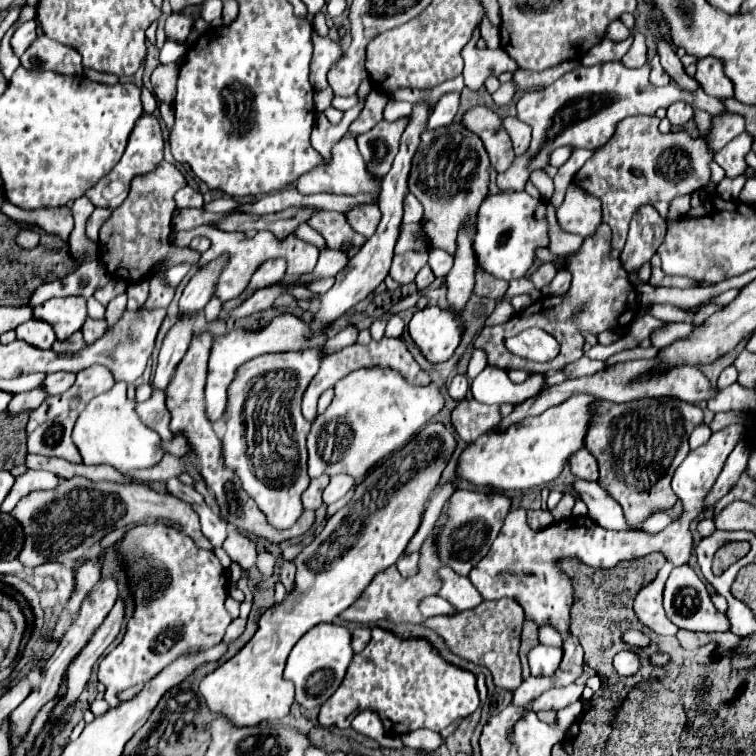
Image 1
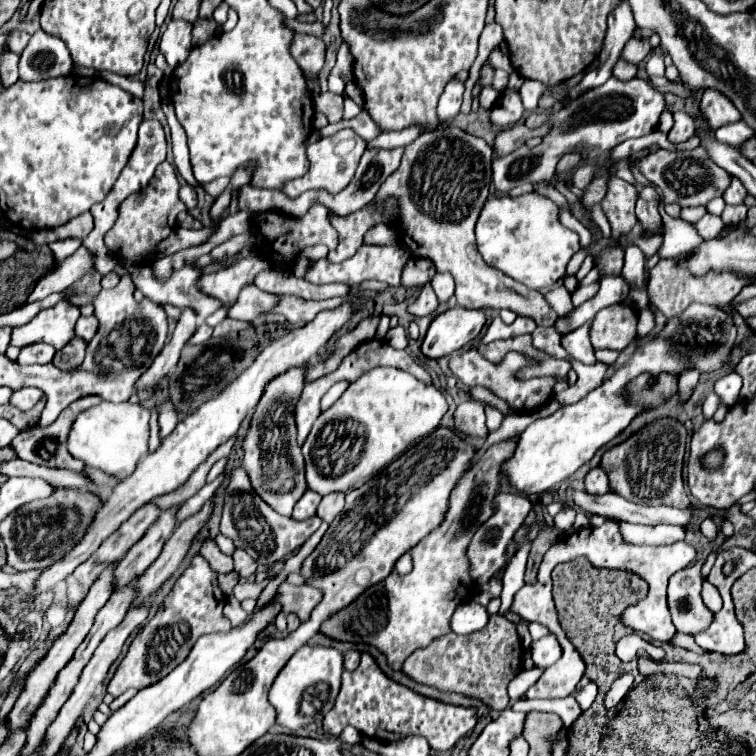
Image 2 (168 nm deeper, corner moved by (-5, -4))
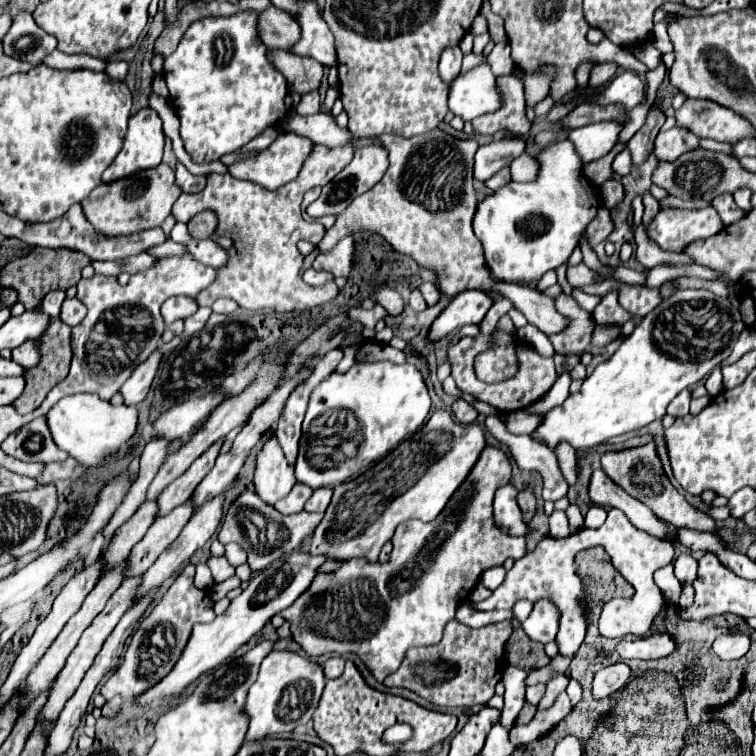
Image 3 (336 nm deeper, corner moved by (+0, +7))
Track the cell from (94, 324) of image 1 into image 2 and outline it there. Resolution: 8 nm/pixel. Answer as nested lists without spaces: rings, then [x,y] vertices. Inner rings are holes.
[[[80,316],[78,318],[78,322],[76,322],[76,336],[80,336],[84,342],[90,342],[94,338],[96,330],[98,330],[96,316],[88,316],[88,318]]]

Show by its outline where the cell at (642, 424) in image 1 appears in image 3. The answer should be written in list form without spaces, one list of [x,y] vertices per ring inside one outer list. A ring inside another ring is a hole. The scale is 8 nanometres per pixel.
[[[649,441],[647,445],[641,447],[631,447],[631,449],[621,449],[621,451],[607,451],[601,455],[601,469],[619,485],[623,487],[631,497],[643,501],[647,507],[653,509],[653,513],[675,525],[675,527],[687,527],[687,529],[699,529],[699,531],[711,531],[711,533],[721,533],[721,537],[735,545],[737,543],[737,533],[735,529],[725,529],[725,527],[717,527],[717,523],[703,513],[701,509],[695,509],[691,503],[687,503],[687,499],[671,485],[671,481],[667,479],[661,459],[657,455],[657,445],[655,441]]]

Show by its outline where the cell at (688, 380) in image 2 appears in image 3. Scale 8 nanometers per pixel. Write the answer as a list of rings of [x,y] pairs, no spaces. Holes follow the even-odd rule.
[[[683,389],[683,393],[679,393],[679,397],[675,397],[675,401],[671,401],[671,405],[667,407],[667,413],[675,415],[675,417],[683,417],[689,413],[689,403],[691,403],[691,391]]]

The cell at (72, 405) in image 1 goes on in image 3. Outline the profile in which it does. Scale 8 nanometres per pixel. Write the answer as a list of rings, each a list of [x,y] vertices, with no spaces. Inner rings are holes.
[[[41,415],[21,427],[19,431],[11,433],[3,443],[1,449],[9,453],[11,457],[17,457],[21,461],[65,461],[69,455],[63,453],[49,431],[47,417]]]

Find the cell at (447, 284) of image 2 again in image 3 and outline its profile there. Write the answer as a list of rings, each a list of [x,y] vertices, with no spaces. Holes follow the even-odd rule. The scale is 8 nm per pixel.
[[[423,283],[419,289],[421,289],[421,293],[423,293],[427,305],[435,305],[435,303],[439,301],[439,297],[441,297],[439,287],[437,287],[435,283]]]

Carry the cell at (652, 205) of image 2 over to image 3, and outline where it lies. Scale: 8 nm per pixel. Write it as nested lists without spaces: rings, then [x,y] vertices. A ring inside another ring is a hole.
[[[659,107],[657,111],[653,111],[653,113],[647,115],[645,125],[627,143],[627,147],[631,151],[631,161],[633,161],[635,167],[639,167],[649,157],[649,153],[653,149],[653,141],[655,141],[659,129],[663,127],[663,123],[665,123],[665,113]]]

